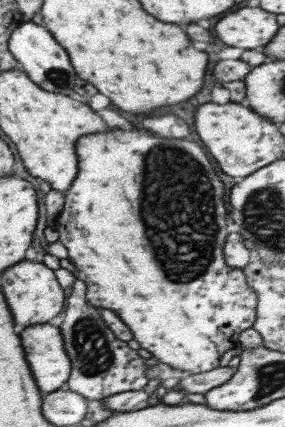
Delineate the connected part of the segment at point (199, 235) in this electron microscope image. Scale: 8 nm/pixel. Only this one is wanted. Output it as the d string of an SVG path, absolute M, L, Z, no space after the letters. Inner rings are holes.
M143 128L133 130L111 130L103 134L85 134L75 143L77 157L77 172L75 178L64 192L64 203L51 226L58 234L58 240L67 250L67 259L75 267L73 276L83 282L85 286L85 300L95 308L112 310L121 318L121 322L132 332L133 340L139 342L157 360L177 370L185 370L190 374L213 370L218 366L218 358L229 348L239 346L237 336L239 332L252 327L256 316L256 297L247 286L241 269L233 269L225 263L221 256L221 246L227 234L225 230L225 204L223 204L223 184L219 182L211 162L207 160L205 152L191 140L171 140L171 138L157 138L151 136ZM155 186L163 186L167 192L155 192Z

